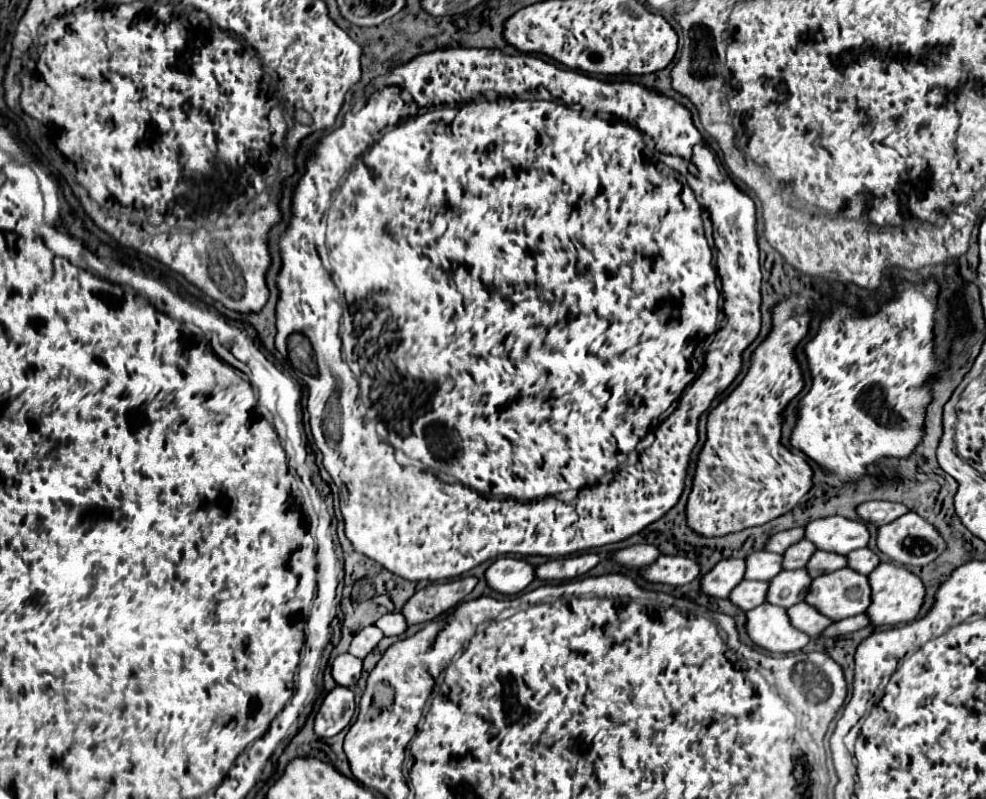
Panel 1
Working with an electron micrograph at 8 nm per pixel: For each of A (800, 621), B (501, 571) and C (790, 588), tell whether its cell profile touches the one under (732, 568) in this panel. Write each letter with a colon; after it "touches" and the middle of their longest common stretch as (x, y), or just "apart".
A: apart
B: apart
C: apart

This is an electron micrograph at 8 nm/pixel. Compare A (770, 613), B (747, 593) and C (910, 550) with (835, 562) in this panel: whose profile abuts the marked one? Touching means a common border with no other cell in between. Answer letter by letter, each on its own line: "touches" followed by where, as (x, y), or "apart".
A: apart
B: apart
C: apart

